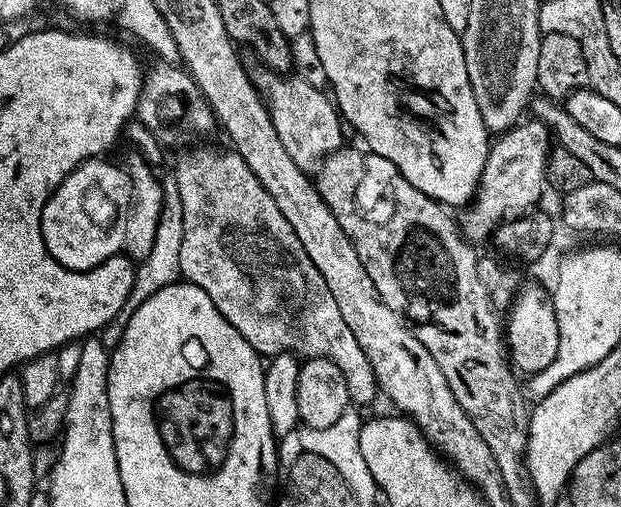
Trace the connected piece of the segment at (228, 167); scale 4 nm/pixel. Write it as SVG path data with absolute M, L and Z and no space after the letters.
M196 147L185 148L181 152L185 153L174 164L178 192L182 201L181 278L189 285L202 287L202 291L206 291L206 295L210 295L214 307L218 307L220 314L240 332L242 339L246 339L246 343L250 343L250 347L254 347L257 353L268 359L277 357L280 353L299 355L304 359L310 357L330 359L340 368L346 379L349 402L356 407L370 404L375 397L378 397L378 386L374 379L374 371L370 367L370 359L366 359L366 351L362 351L362 347L358 347L358 339L354 339L350 327L346 327L346 319L342 319L342 311L338 311L338 303L334 303L334 295L330 295L330 287L326 287L326 279L322 279L322 275L318 275L318 267L314 267L310 255L306 255L306 247L302 247L302 243L298 243L298 235L294 235L294 227L290 227L290 223L286 223L282 211L278 211L278 203L274 203L274 199L270 199L270 191L266 191L266 187L262 187L262 183L258 183L254 171L250 171L250 167L246 167L246 159L242 159L242 155L238 155L231 148L192 148Z

